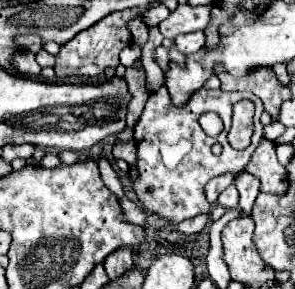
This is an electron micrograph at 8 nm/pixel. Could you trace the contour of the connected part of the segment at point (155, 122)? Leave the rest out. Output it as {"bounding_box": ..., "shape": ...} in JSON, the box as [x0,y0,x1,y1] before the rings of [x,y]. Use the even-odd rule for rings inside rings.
{"bounding_box":[133,86,263,224],"shape":[[[161,86],[157,92],[153,92],[145,104],[145,110],[135,126],[135,142],[137,142],[137,166],[139,166],[139,182],[133,184],[133,190],[139,196],[139,202],[145,210],[151,210],[165,218],[171,224],[179,224],[181,220],[193,218],[197,214],[209,214],[211,204],[205,198],[205,186],[211,178],[221,174],[239,174],[247,166],[253,150],[263,138],[263,126],[259,122],[263,114],[263,102],[251,92],[223,92],[223,90],[197,90],[187,104],[175,106],[171,102],[171,96],[165,86]],[[239,100],[253,100],[255,105],[254,133],[251,138],[251,146],[245,150],[233,150],[227,142],[227,132],[231,126],[231,108]],[[205,112],[215,112],[221,116],[225,130],[223,134],[209,138],[203,128],[199,126],[199,116]],[[219,142],[223,146],[221,156],[213,156],[211,146]],[[145,188],[153,188],[153,192],[147,192]]]}

